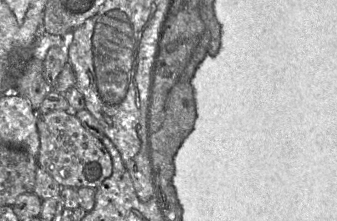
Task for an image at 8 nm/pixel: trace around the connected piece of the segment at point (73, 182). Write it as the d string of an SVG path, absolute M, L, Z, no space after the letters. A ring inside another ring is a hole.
M72 110L38 114L37 129L40 148L38 166L43 168L61 187L96 189L112 174L111 157L99 139L89 133Z

